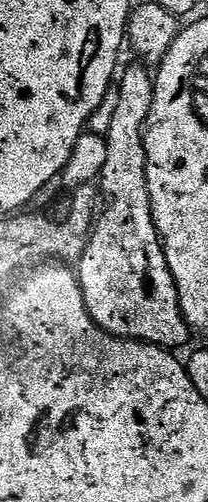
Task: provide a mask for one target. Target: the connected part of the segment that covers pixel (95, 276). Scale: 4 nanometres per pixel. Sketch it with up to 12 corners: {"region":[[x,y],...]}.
{"region":[[124,66],[109,196],[76,262],[87,311],[177,351],[191,330],[153,221],[143,130],[155,77]]}

